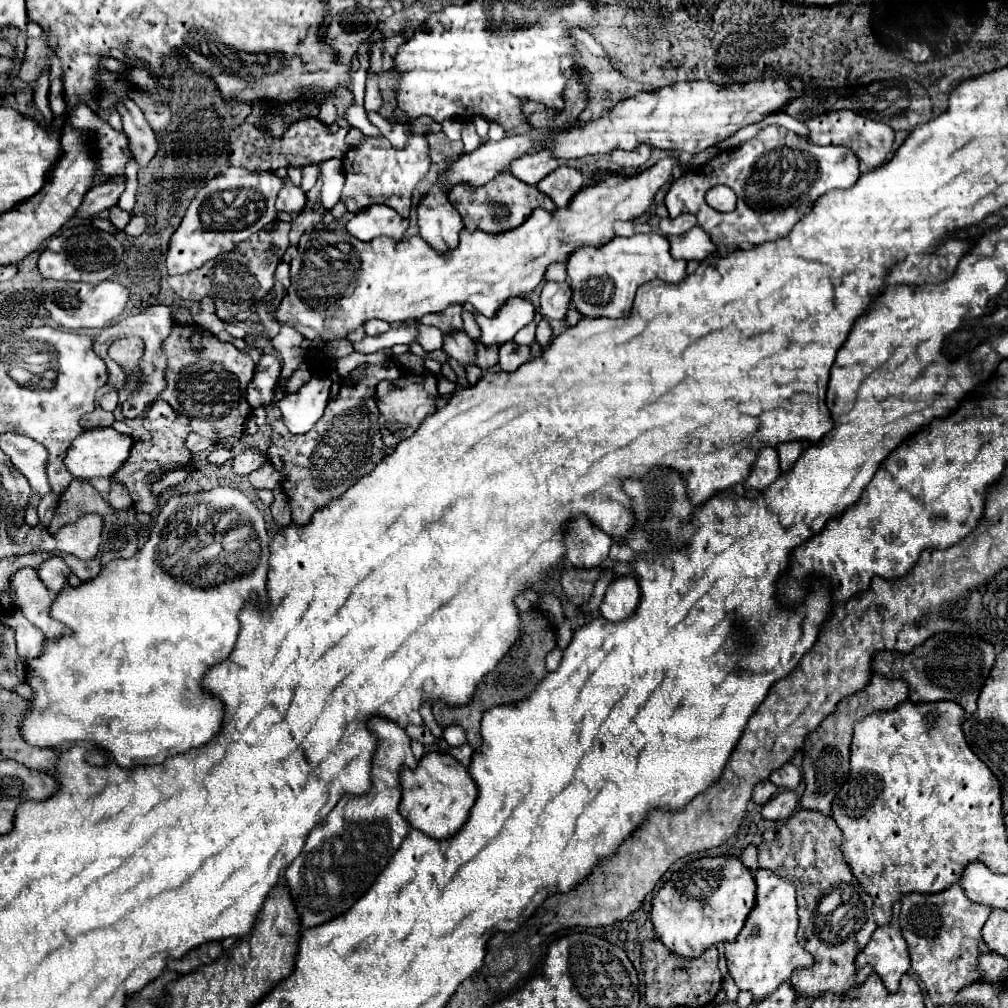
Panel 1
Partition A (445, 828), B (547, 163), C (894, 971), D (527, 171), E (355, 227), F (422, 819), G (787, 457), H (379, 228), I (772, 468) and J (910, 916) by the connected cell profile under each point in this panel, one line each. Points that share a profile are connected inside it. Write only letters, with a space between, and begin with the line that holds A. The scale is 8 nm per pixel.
A F
B D
C
E H
G
I
J

